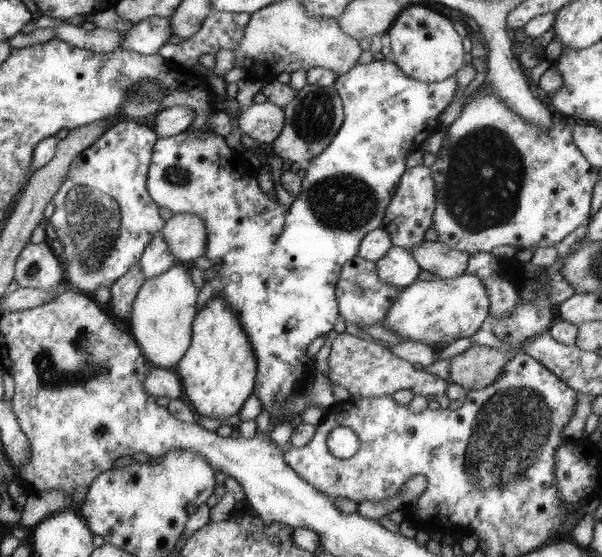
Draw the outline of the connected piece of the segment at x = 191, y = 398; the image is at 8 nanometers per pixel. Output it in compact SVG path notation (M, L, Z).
M213 296L195 313L190 344L174 372L180 378L183 399L197 416L223 420L240 412L253 392L256 360L240 322L224 298Z

